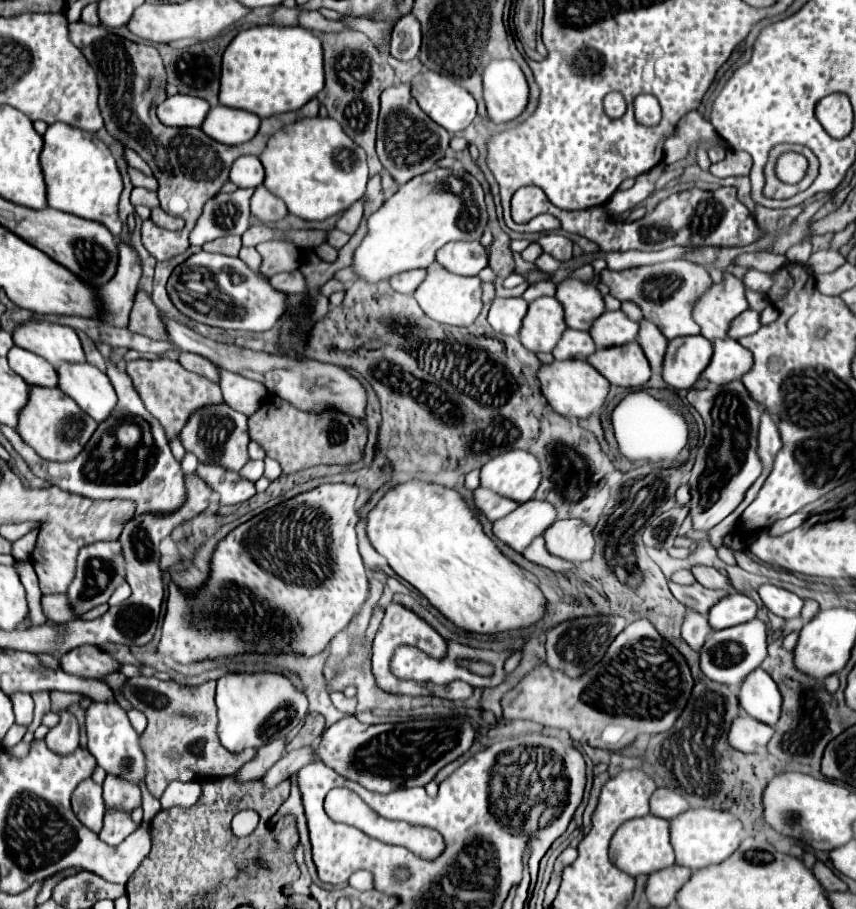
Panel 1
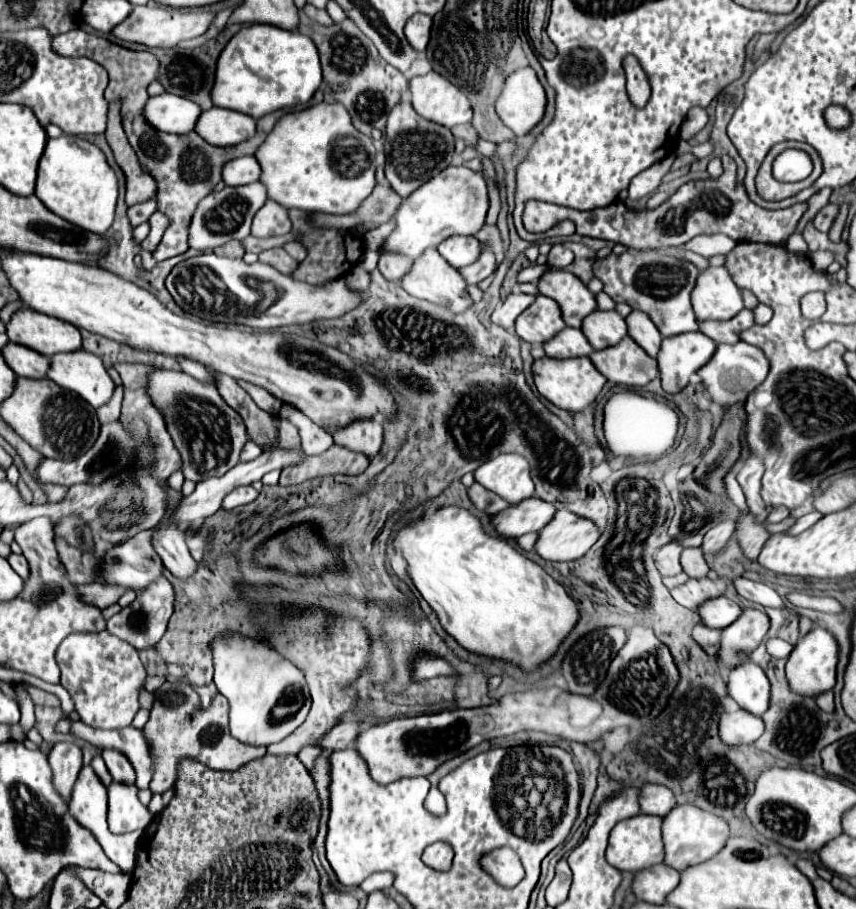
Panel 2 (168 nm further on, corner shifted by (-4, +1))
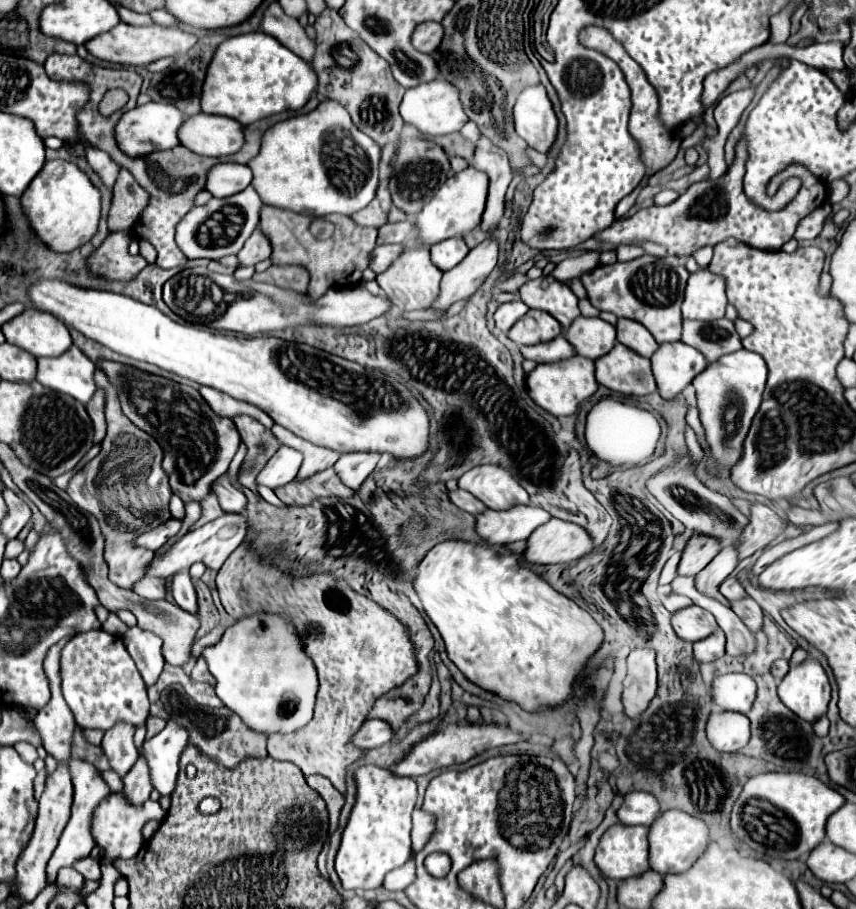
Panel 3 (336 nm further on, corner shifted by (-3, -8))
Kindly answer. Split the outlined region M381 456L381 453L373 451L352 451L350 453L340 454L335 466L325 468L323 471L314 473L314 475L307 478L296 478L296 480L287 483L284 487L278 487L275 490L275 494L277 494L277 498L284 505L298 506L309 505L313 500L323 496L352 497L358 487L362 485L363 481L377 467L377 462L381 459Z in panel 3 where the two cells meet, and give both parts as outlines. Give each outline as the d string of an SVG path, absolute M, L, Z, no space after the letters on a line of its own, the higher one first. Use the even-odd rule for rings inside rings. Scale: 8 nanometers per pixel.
M352 451L340 454L334 469L341 481L353 491L357 491L363 481L377 467L381 453L373 451Z
M332 466L307 478L296 478L284 487L278 487L275 494L284 505L302 506L309 505L313 500L323 496L352 497L355 491L341 481Z

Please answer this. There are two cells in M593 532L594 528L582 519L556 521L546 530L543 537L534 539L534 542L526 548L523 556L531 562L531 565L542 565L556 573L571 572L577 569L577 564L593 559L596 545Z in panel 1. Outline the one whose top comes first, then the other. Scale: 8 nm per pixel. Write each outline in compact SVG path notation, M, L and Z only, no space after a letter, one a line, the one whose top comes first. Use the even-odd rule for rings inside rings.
M582 519L556 521L543 538L550 554L577 564L593 559L596 540L594 528Z
M543 537L534 539L534 542L526 548L526 552L523 553L523 556L531 562L531 565L542 565L542 567L551 569L556 573L571 572L577 569L577 563L550 554L550 551L547 551Z

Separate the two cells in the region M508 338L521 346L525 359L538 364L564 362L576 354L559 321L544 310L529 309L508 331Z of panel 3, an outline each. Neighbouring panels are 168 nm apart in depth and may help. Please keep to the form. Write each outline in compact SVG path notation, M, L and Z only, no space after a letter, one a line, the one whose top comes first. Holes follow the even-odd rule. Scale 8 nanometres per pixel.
M529 309L508 331L508 338L517 346L537 345L562 335L559 321L544 310Z
M564 333L552 341L529 346L521 346L520 352L525 359L538 364L564 362L576 354L573 344L569 343Z

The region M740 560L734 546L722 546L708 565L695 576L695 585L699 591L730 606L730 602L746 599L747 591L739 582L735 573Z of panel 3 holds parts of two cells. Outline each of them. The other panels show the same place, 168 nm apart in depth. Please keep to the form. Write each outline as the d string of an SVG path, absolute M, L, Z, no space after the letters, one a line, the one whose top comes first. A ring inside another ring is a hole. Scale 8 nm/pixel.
M722 546L708 565L695 576L695 585L699 591L717 599L720 603L730 606L730 601L725 599L719 591L722 581L735 573L740 560L734 546Z
M733 574L724 579L719 586L721 595L730 602L737 602L746 599L748 596L747 591L739 582L737 575Z

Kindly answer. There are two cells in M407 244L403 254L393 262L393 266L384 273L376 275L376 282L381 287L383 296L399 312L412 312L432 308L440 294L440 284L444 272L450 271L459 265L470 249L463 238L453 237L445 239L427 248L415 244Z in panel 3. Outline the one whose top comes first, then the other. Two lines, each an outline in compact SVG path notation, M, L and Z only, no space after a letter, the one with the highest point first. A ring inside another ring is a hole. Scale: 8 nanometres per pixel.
M463 238L445 239L430 247L430 259L441 271L447 272L459 265L470 249Z
M407 244L403 254L393 262L393 266L384 273L376 275L376 282L381 287L383 296L399 312L412 312L432 308L440 294L440 284L444 271L435 266L430 259L430 248Z

